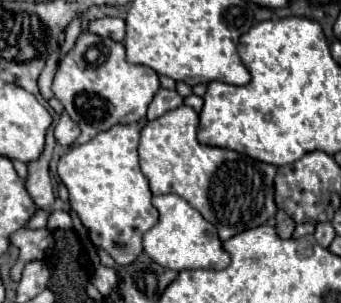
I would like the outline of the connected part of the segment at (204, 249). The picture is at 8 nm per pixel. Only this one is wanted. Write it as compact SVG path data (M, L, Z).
M175 193L153 197L153 207L159 211L159 223L143 235L143 251L153 263L183 271L183 269L225 269L229 265L229 253L223 251L217 237L217 229L201 217L183 197Z

